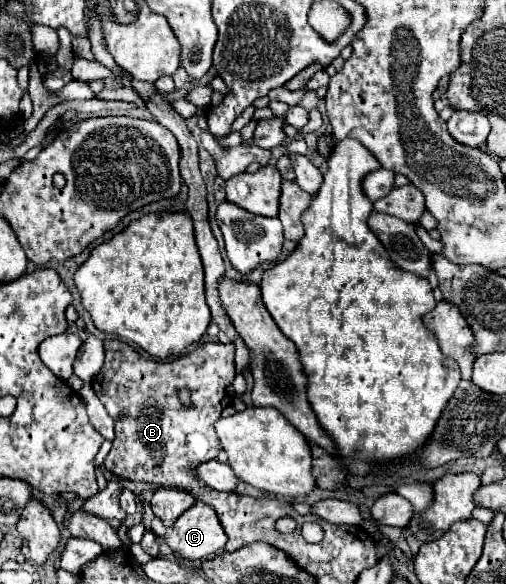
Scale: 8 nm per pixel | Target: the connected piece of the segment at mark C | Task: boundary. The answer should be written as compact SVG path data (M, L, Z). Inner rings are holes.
M198 501L194 507L190 507L190 511L184 511L182 517L178 517L178 521L174 525L166 527L160 519L154 519L150 529L164 543L168 543L174 549L174 553L178 553L184 559L206 559L206 557L222 551L226 541L228 541L222 525L220 525L220 519L218 519L218 515L214 511L214 507L210 507L210 505L202 503L202 501Z

